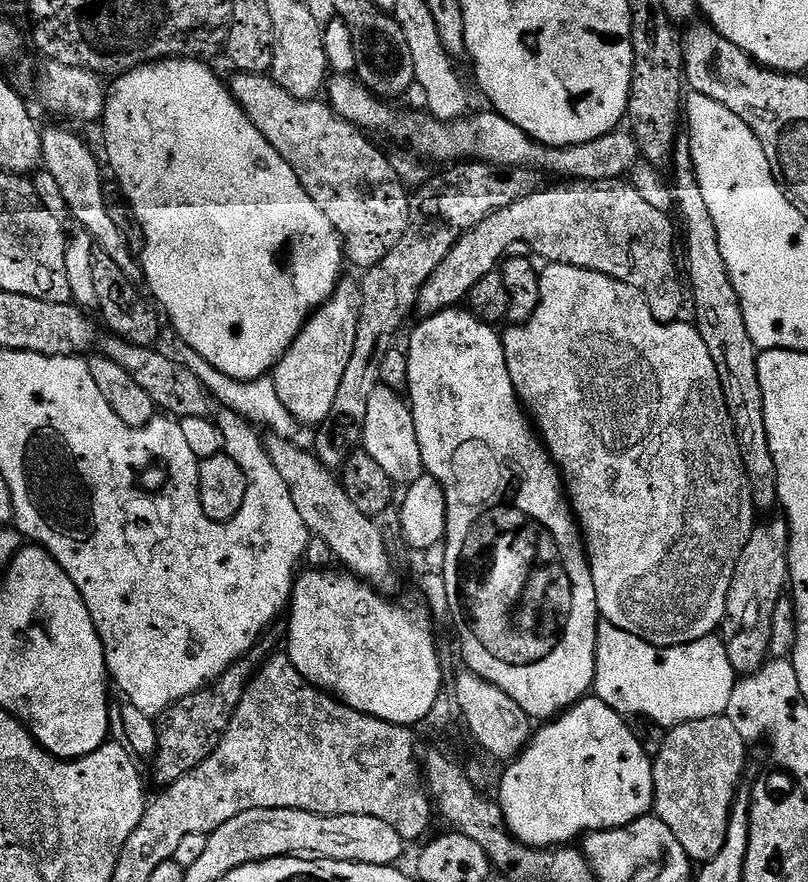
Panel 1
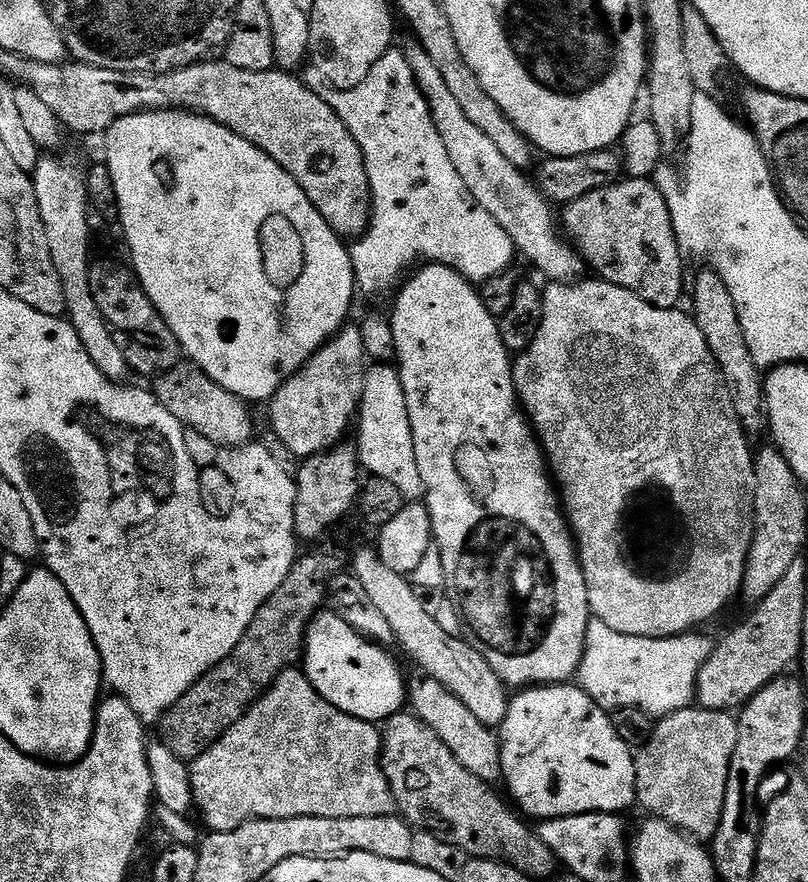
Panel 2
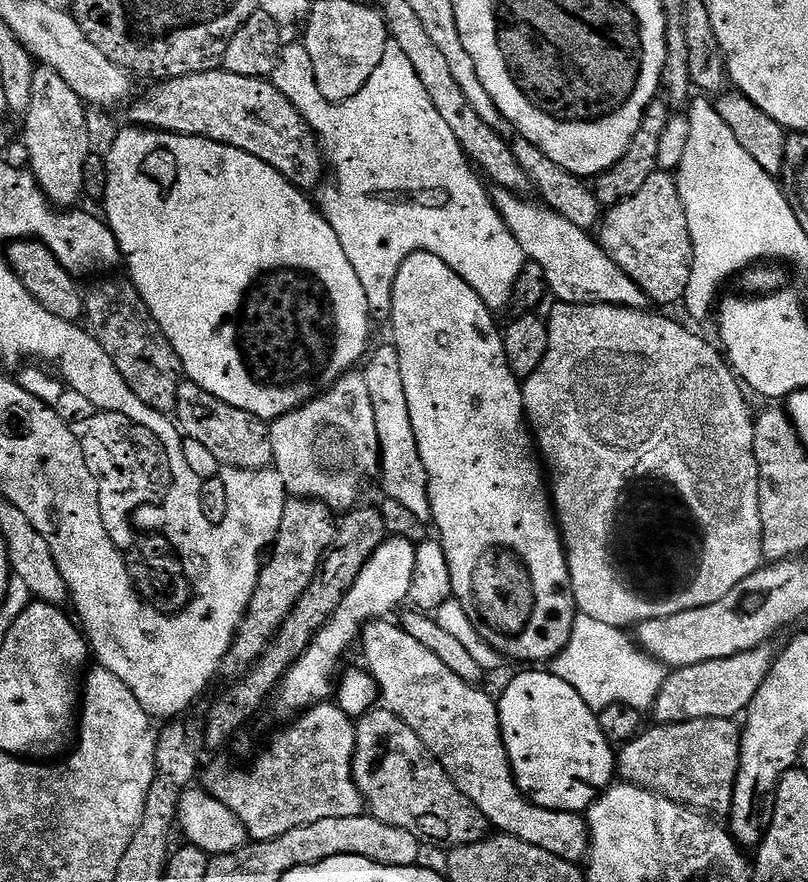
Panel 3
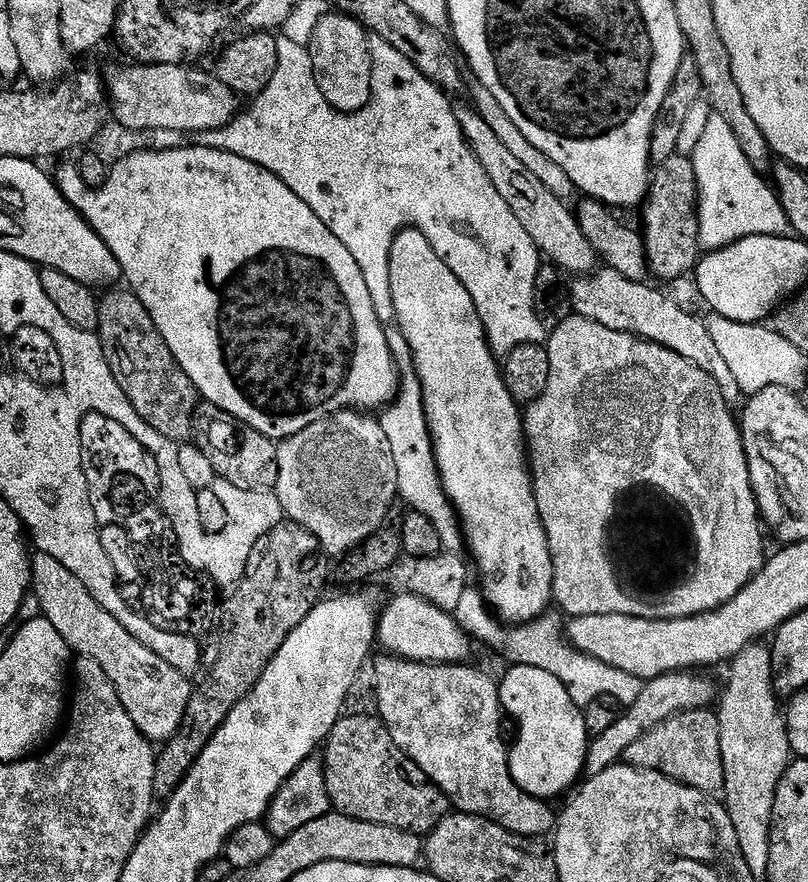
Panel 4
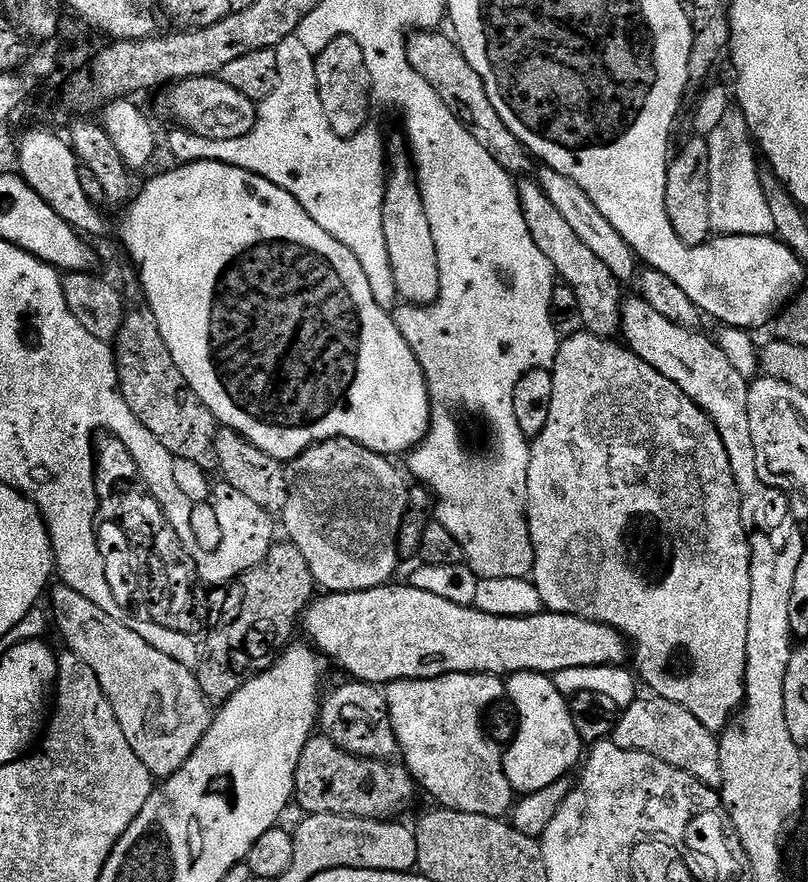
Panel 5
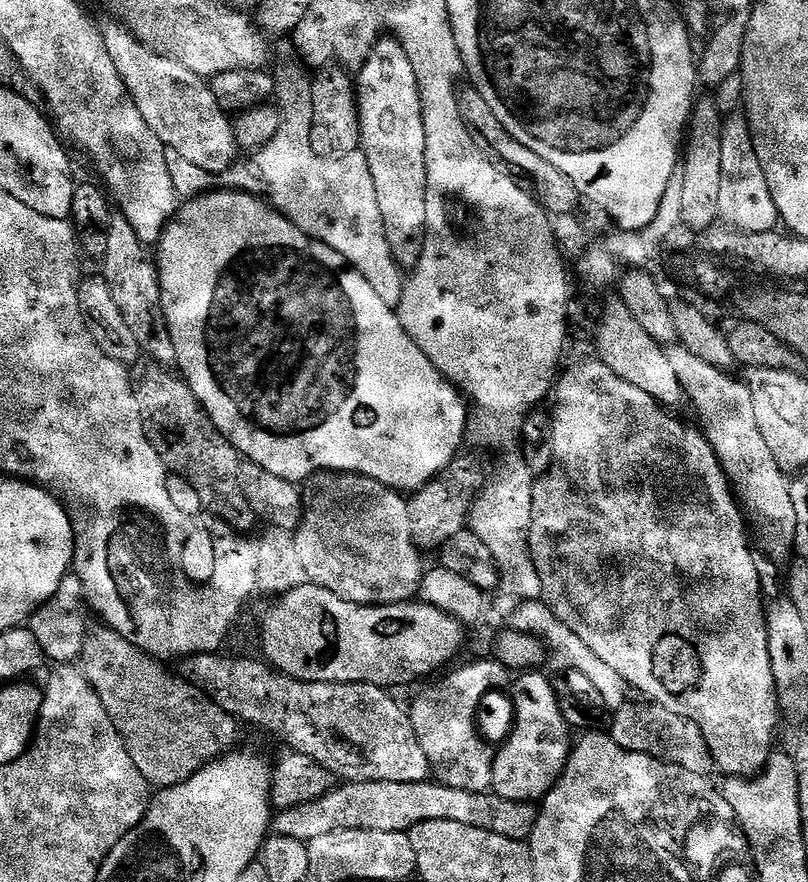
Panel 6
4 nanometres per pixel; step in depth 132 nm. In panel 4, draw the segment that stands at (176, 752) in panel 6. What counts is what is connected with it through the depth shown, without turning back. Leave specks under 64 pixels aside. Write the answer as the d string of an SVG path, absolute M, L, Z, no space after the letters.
M36 552L32 556L30 592L33 597L36 595L39 611L58 629L58 634L62 634L66 646L76 656L94 658L94 662L106 670L106 678L114 682L114 690L118 690L118 698L122 706L126 706L126 714L130 714L140 733L153 742L170 739L178 726L182 726L186 706L192 697L193 681L170 666L170 662L154 654L150 646L138 642L138 638L134 638L134 634L130 634L114 614L97 602L94 593L86 590L82 578L70 574L58 558L50 558L50 554L45 552Z

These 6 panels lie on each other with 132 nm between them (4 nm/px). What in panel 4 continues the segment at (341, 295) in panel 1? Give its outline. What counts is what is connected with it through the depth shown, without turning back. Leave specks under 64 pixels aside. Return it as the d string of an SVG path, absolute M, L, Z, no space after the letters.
M364 410L330 414L314 422L314 426L306 426L306 430L298 430L298 434L279 441L278 482L274 491L291 523L310 530L324 548L325 556L343 558L385 527L387 520L384 519L392 503L398 500L398 469L394 462L394 450L375 415Z

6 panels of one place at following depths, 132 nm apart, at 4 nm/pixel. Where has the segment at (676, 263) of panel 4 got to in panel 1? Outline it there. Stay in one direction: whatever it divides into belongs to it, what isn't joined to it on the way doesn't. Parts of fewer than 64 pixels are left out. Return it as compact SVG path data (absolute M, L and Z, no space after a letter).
M627 179L619 180L573 180L560 182L557 188L541 187L539 192L530 194L514 206L506 206L494 214L490 214L474 230L466 232L456 243L454 250L446 254L442 266L430 274L426 286L416 298L416 312L427 318L445 312L447 308L463 305L468 294L478 286L478 281L486 278L486 274L497 271L498 265L509 255L515 244L529 244L533 252L542 254L550 264L578 266L586 270L594 270L598 274L606 274L618 282L626 282L626 286L634 286L648 300L650 310L658 322L670 324L681 319L680 311L686 304L686 284L682 279L682 268L676 265L676 248L678 252L678 228L672 225L672 216L667 212L650 206L638 194L638 190Z

